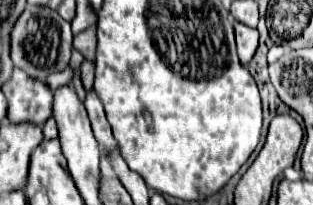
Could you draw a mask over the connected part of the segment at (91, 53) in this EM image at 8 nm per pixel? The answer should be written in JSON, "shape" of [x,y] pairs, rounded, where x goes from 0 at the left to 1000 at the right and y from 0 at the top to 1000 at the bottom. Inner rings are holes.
{"shape":[[[288,132],[281,151],[262,151],[236,180],[236,239],[268,273],[272,288],[307,293],[310,137]]]}

